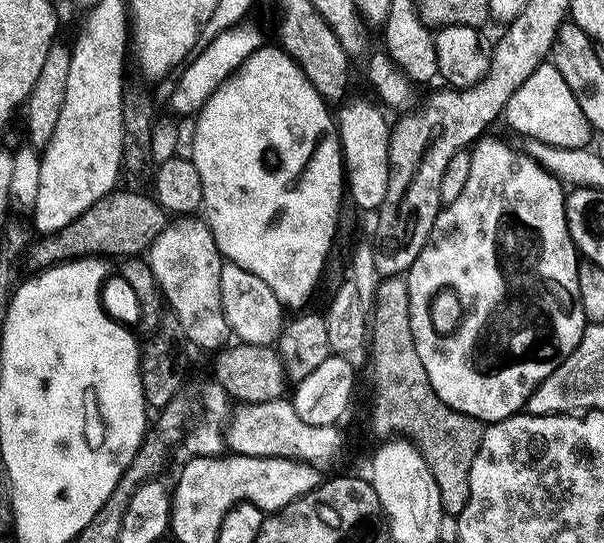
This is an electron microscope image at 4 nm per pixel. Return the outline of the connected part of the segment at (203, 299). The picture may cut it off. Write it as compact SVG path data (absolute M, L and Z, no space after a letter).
M182 218L171 228L163 227L148 251L148 263L165 303L178 317L186 340L211 354L227 347L232 333L222 309L220 282L224 257L216 246L209 223L202 218Z

